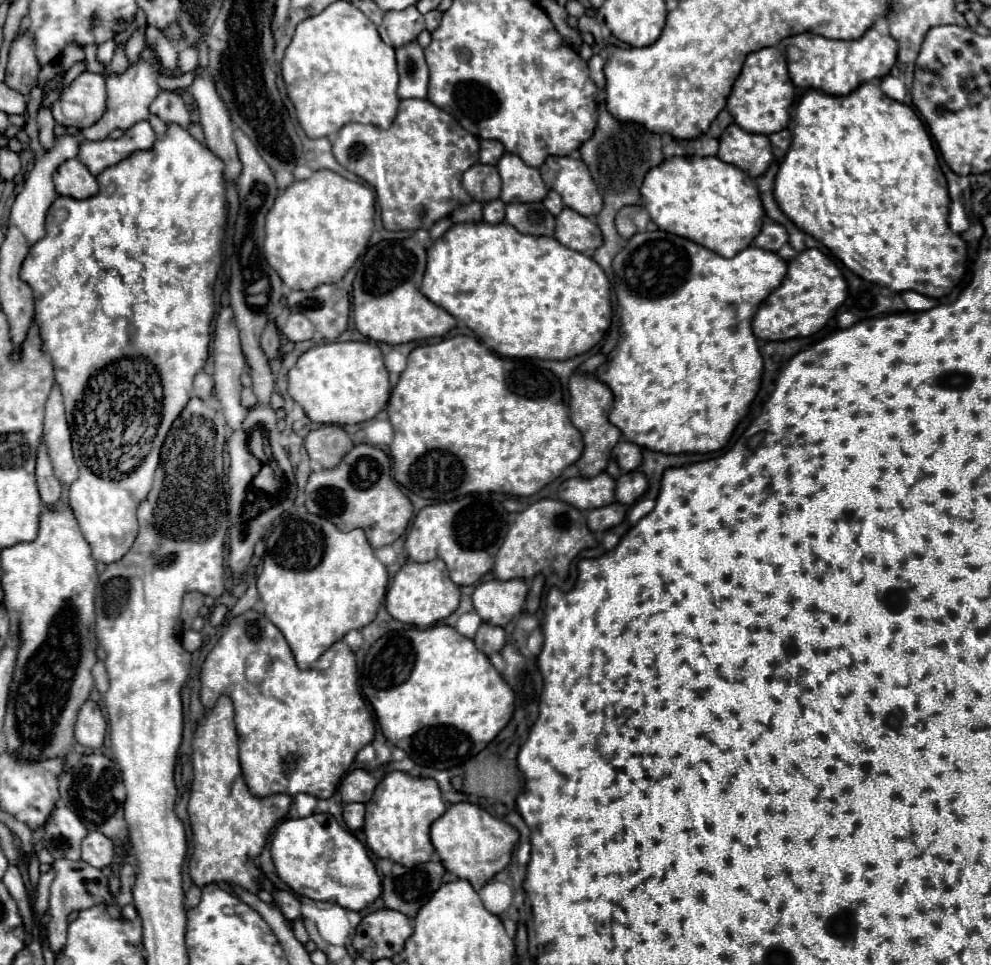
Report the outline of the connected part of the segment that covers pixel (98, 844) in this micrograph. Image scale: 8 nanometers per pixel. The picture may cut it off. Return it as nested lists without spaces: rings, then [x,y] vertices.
[[[89,833],[81,843],[81,859],[103,869],[113,861],[113,843],[103,833]]]

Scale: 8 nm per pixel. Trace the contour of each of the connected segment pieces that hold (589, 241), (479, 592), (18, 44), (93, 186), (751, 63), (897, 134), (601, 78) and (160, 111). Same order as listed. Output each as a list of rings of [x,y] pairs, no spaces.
[[[565,207],[557,215],[557,227],[555,227],[555,239],[563,243],[569,249],[575,251],[593,251],[601,247],[603,235],[601,229],[587,217],[579,215],[577,211]]]
[[[491,579],[475,589],[473,605],[483,621],[505,627],[515,615],[523,611],[525,597],[527,585],[523,579]]]
[[[25,33],[11,43],[9,63],[5,67],[5,83],[11,89],[17,89],[21,95],[29,95],[37,85],[37,73],[39,63],[33,51],[33,39],[29,33]]]
[[[69,159],[57,167],[57,173],[53,173],[53,185],[59,195],[73,199],[87,199],[99,193],[95,175],[91,175],[79,159]]]
[[[767,47],[747,57],[741,75],[735,81],[733,91],[727,99],[727,109],[733,115],[735,123],[741,125],[741,129],[745,129],[747,133],[771,135],[787,127],[793,95],[795,95],[795,87],[787,73],[785,55],[777,47]]]
[[[865,83],[859,85],[853,93],[849,93],[849,97],[833,97],[821,91],[807,91],[803,95],[803,99],[799,101],[799,105],[795,107],[795,115],[793,115],[793,123],[791,123],[791,133],[793,133],[793,143],[791,149],[787,151],[777,175],[775,175],[775,199],[781,207],[781,211],[805,233],[813,235],[817,241],[821,241],[837,259],[841,259],[845,263],[847,269],[851,269],[855,275],[859,275],[865,281],[877,283],[881,287],[889,287],[895,293],[903,293],[903,291],[917,291],[921,295],[939,299],[945,297],[963,277],[965,273],[965,255],[967,255],[967,247],[965,241],[953,233],[949,229],[947,223],[947,215],[949,215],[949,191],[947,191],[947,181],[939,169],[937,163],[937,153],[933,149],[933,141],[925,129],[925,125],[921,123],[921,119],[917,117],[917,113],[907,107],[905,103],[893,101],[889,99],[875,83]]]
[[[593,55],[589,59],[589,73],[591,73],[591,79],[597,83],[597,87],[603,91],[605,87],[605,75],[603,75],[603,67],[605,67],[605,59],[601,55]]]
[[[159,91],[157,99],[151,105],[151,113],[161,117],[167,125],[179,123],[181,127],[187,127],[191,123],[189,109],[185,107],[181,95],[175,91]]]

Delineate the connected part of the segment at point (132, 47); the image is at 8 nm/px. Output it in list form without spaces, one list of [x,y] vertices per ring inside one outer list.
[[[145,29],[135,31],[135,33],[131,35],[131,39],[127,41],[127,47],[125,47],[127,59],[129,59],[129,61],[137,61],[139,53],[145,49],[145,45],[147,45],[147,41],[145,41]]]

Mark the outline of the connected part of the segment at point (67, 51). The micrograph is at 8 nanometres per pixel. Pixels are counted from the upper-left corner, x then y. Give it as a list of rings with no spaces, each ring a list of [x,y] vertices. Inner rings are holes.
[[[69,43],[61,53],[61,65],[63,69],[69,69],[75,61],[83,61],[83,49],[77,43]]]

